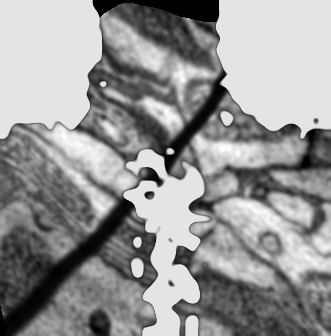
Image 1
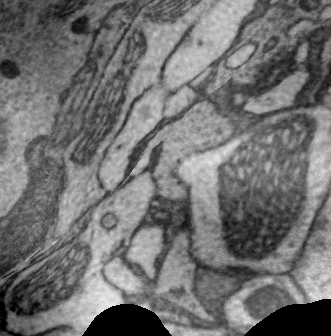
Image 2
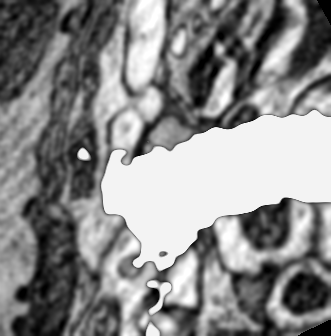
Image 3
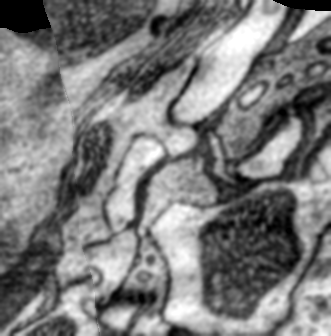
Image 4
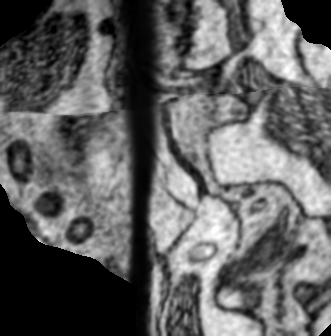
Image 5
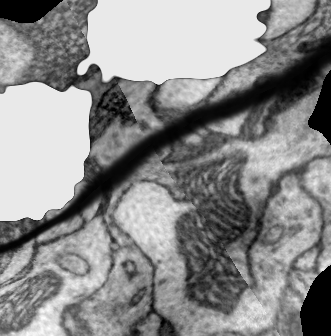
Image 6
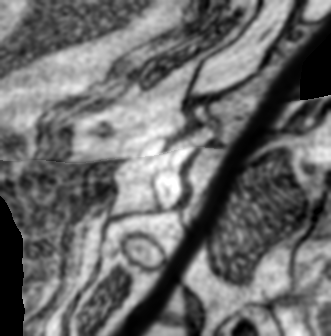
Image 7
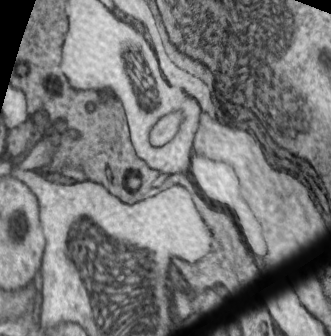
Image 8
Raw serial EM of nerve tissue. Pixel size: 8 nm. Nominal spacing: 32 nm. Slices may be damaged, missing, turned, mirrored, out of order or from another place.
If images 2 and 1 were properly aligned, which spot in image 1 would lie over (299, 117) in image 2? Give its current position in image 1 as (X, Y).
(188, 93)

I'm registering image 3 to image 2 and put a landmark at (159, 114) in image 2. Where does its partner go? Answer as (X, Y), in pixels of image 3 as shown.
(139, 123)

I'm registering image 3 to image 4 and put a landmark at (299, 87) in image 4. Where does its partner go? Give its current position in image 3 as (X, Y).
(214, 23)

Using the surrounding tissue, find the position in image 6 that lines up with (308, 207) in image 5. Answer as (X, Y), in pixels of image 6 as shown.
(156, 302)

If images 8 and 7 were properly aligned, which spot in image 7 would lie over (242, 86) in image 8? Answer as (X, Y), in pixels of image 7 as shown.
(64, 190)

